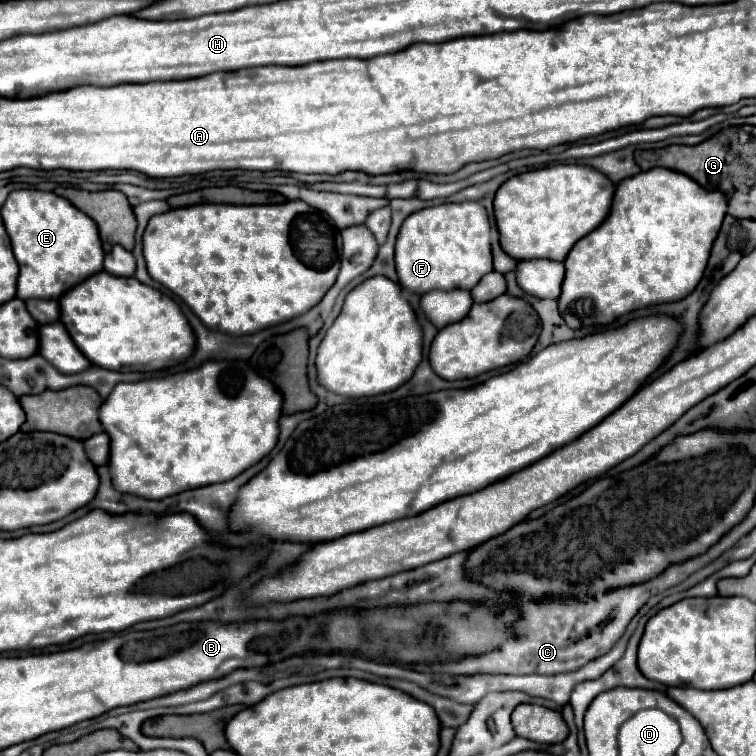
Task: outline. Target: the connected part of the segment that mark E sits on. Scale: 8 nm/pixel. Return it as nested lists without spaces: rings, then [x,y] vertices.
[[[15,190],[1,208],[19,264],[17,296],[21,300],[59,300],[79,282],[103,270],[103,248],[97,224],[65,198],[41,190]]]

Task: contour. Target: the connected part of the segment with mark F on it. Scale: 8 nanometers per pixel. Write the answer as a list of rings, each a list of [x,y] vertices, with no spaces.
[[[479,202],[441,204],[407,216],[395,244],[395,268],[401,288],[427,294],[431,290],[471,290],[493,270],[491,228]]]

